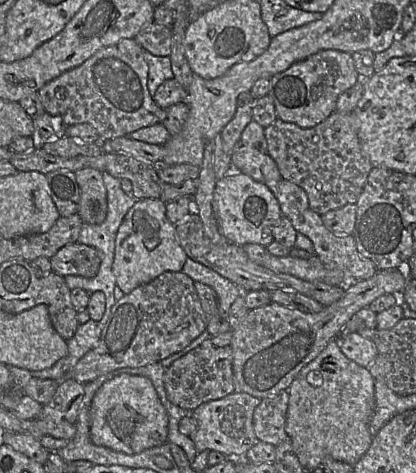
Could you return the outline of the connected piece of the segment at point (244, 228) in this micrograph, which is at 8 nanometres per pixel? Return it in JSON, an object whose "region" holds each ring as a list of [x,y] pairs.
{"region":[[[230,172],[216,181],[214,200],[222,233],[229,242],[239,246],[259,244],[266,247],[274,241],[273,228],[282,219],[282,212],[278,200],[266,185],[246,174]]]}

